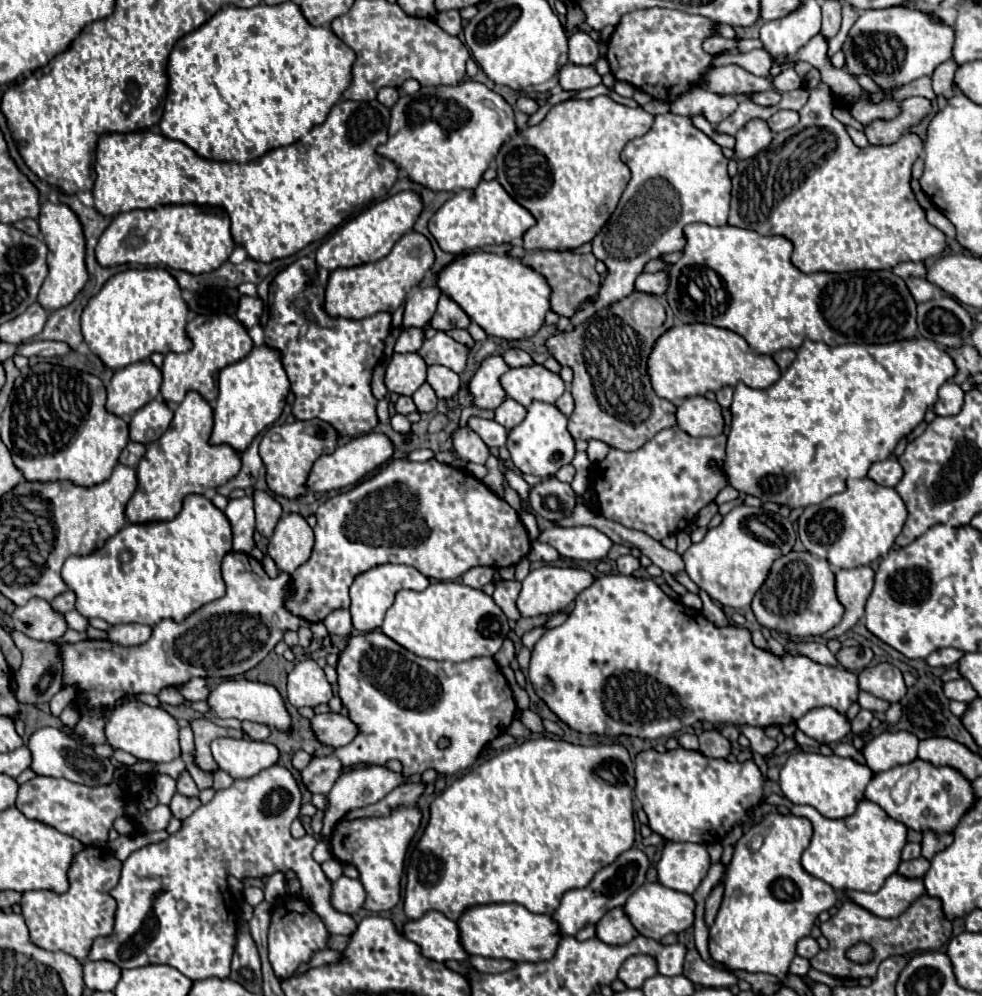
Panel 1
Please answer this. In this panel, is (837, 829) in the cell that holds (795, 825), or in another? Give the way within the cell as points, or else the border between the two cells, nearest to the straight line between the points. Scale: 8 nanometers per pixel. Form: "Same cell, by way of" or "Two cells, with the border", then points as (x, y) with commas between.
Two cells, with the border (791, 813), (808, 818), (813, 825), (811, 843), (801, 856), (803, 868), (811, 876), (820, 878), (823, 882), (830, 884), (840, 895)

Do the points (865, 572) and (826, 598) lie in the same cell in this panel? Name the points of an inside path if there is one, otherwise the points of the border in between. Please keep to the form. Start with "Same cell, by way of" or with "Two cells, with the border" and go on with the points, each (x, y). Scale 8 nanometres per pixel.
Two cells, with the border (826, 635), (828, 631), (831, 631), (841, 622), (844, 614), (843, 605), (839, 602), (835, 590), (835, 570)

